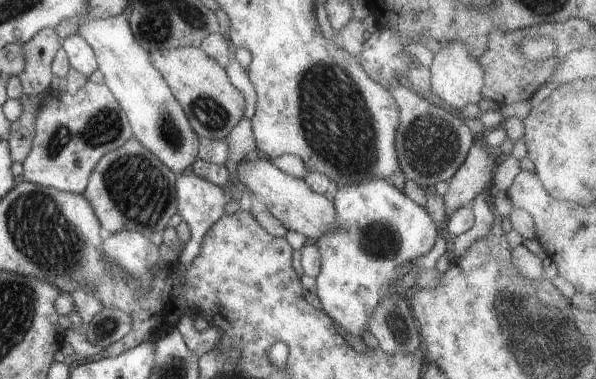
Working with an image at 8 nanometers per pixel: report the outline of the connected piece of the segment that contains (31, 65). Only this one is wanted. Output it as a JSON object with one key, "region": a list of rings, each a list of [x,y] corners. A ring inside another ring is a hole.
{"region":[[[43,29],[29,42],[21,44],[21,48],[25,68],[18,78],[23,94],[26,97],[42,96],[54,78],[51,66],[61,48],[61,40],[55,29]]]}

